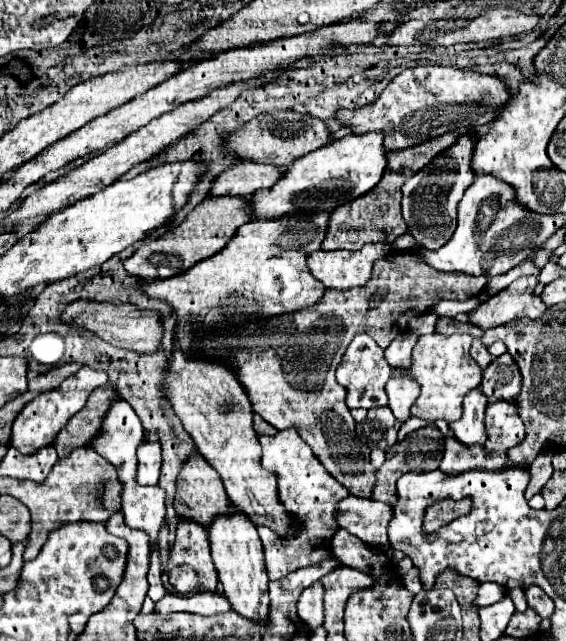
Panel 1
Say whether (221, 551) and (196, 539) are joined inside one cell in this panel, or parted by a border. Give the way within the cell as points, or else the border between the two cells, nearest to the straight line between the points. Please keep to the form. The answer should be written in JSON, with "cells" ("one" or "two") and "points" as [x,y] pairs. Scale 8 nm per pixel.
{"cells":"two","points":[[207,529],[207,536],[210,544],[211,556],[214,565],[216,566],[216,571],[218,572],[220,591]]}

